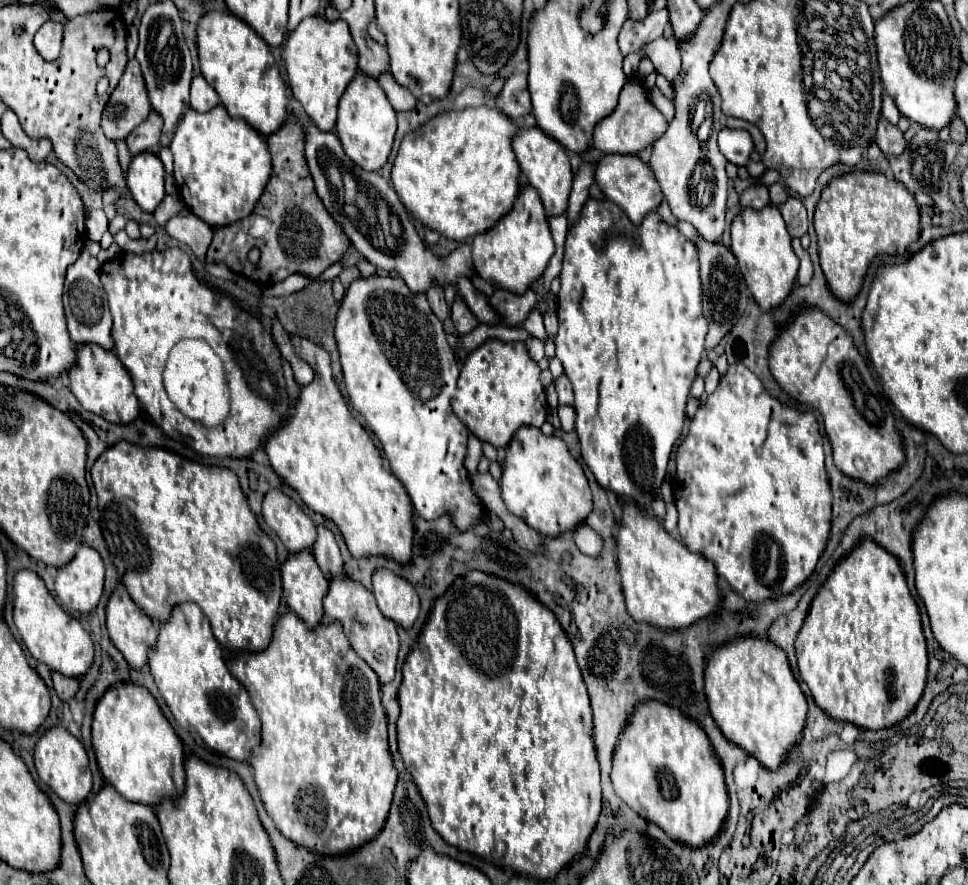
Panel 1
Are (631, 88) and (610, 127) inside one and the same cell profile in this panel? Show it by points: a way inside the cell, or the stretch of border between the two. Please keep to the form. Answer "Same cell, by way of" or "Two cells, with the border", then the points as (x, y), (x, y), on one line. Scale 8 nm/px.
Same cell, by way of (623, 108)

